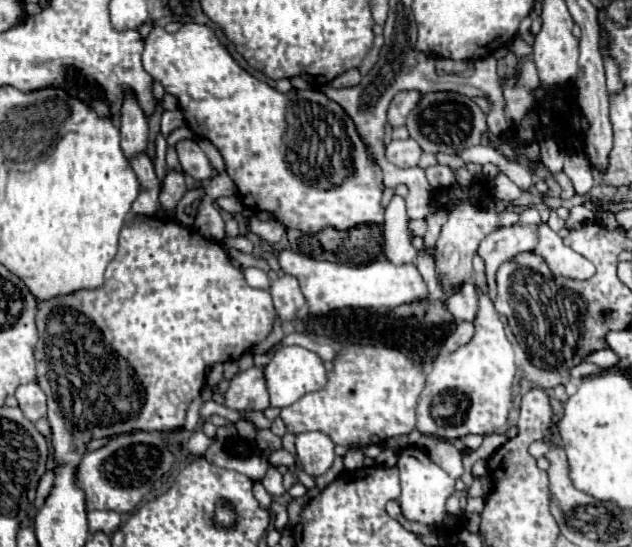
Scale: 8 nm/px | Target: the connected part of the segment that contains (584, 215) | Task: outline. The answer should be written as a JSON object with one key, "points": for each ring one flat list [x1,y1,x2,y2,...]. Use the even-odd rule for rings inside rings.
{"points":[[573,206,569,210,569,218,567,218,567,228,579,228,583,222,589,222,591,218,595,218,595,212,587,210,585,206]]}

